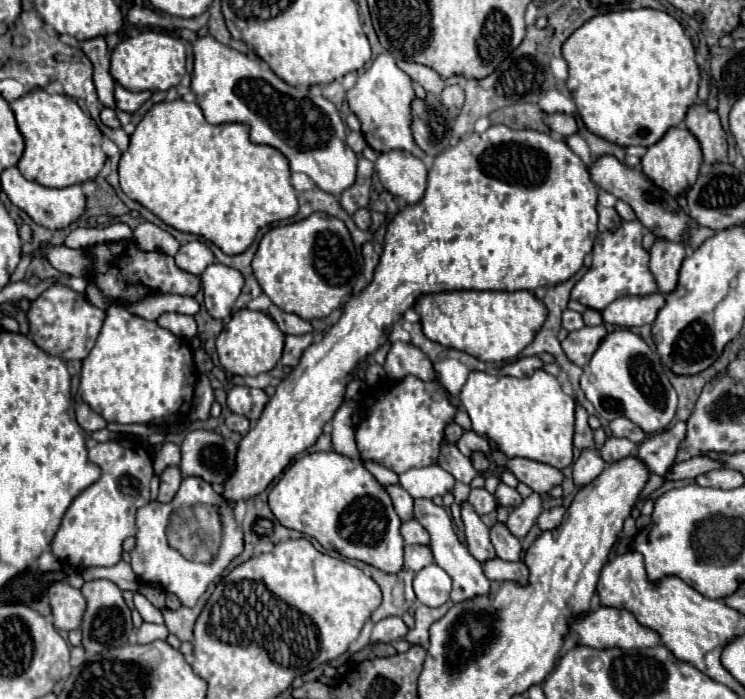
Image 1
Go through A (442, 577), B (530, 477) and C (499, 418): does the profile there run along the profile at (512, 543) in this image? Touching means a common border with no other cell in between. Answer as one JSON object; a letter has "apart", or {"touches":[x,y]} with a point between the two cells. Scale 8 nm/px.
{"A":"apart","B":"apart","C":"apart"}

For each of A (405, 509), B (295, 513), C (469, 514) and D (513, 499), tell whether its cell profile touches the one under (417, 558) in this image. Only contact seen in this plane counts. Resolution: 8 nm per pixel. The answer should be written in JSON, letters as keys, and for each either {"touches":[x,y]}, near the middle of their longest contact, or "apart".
{"A":"apart","B":{"touches":[402,555]},"C":"apart","D":"apart"}

